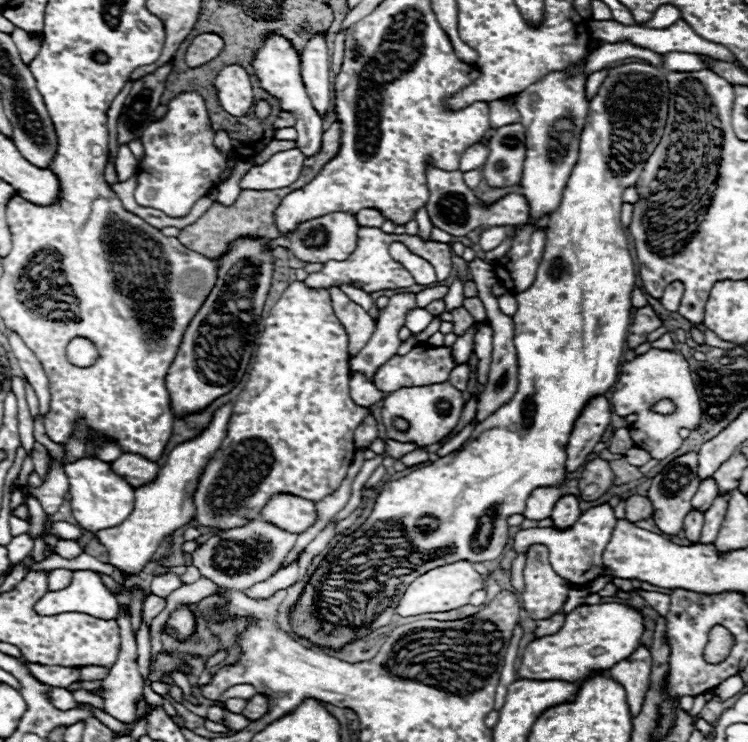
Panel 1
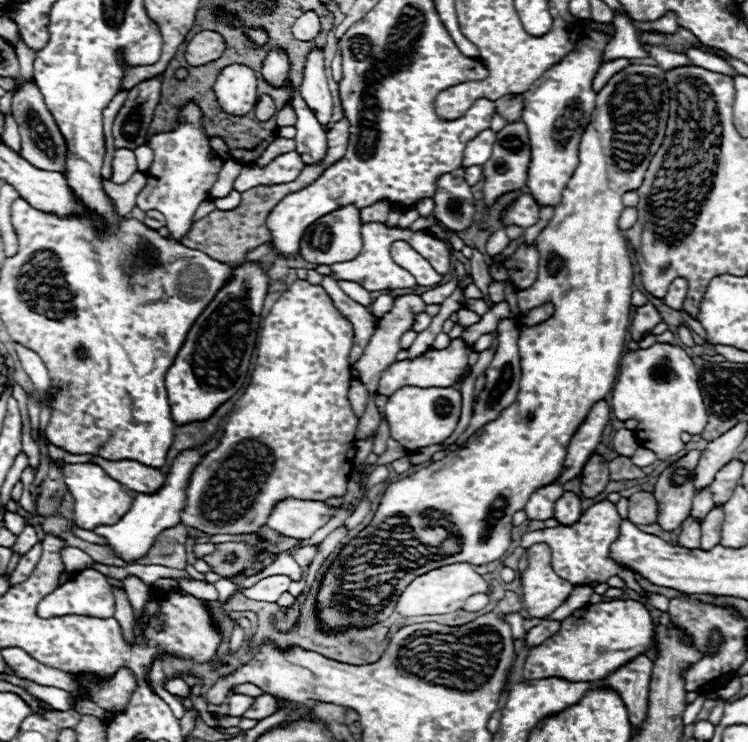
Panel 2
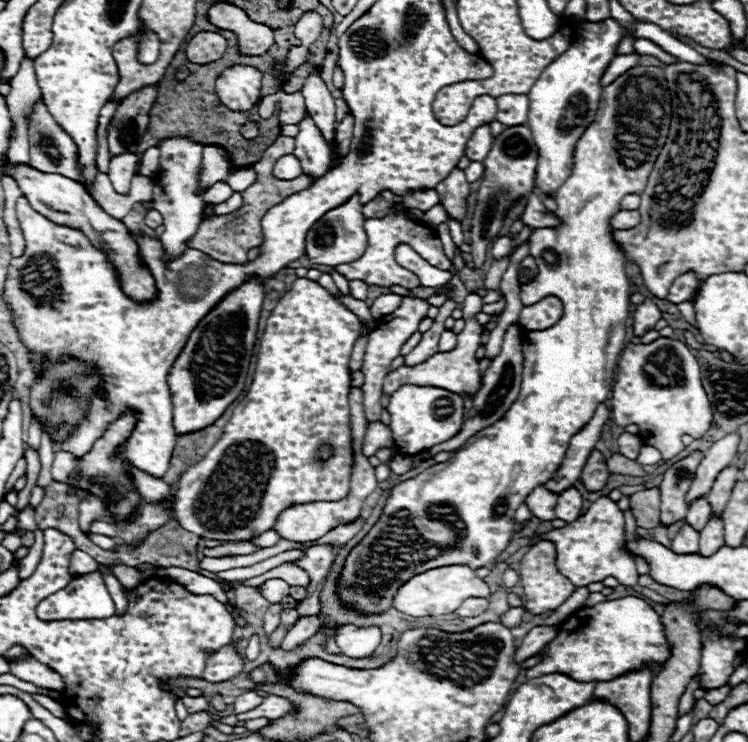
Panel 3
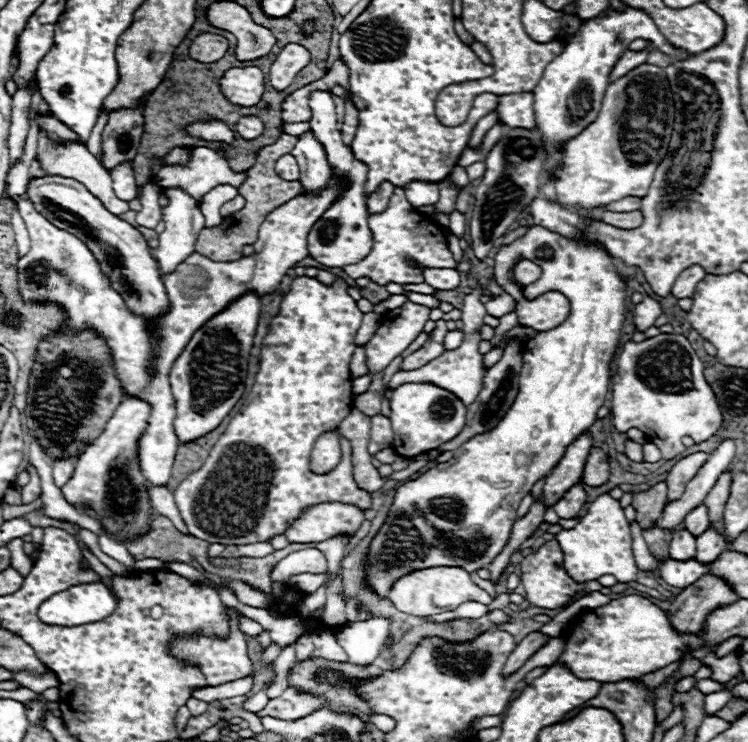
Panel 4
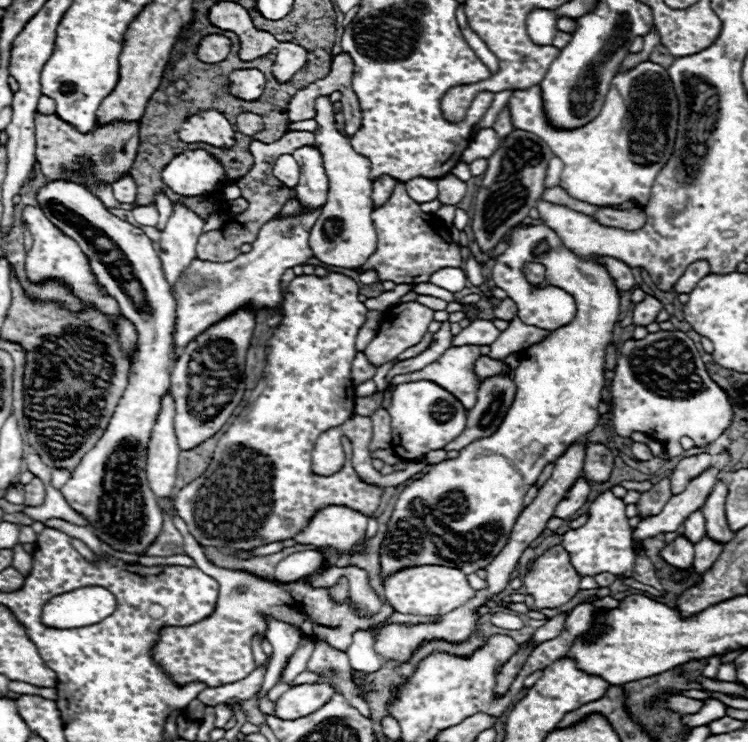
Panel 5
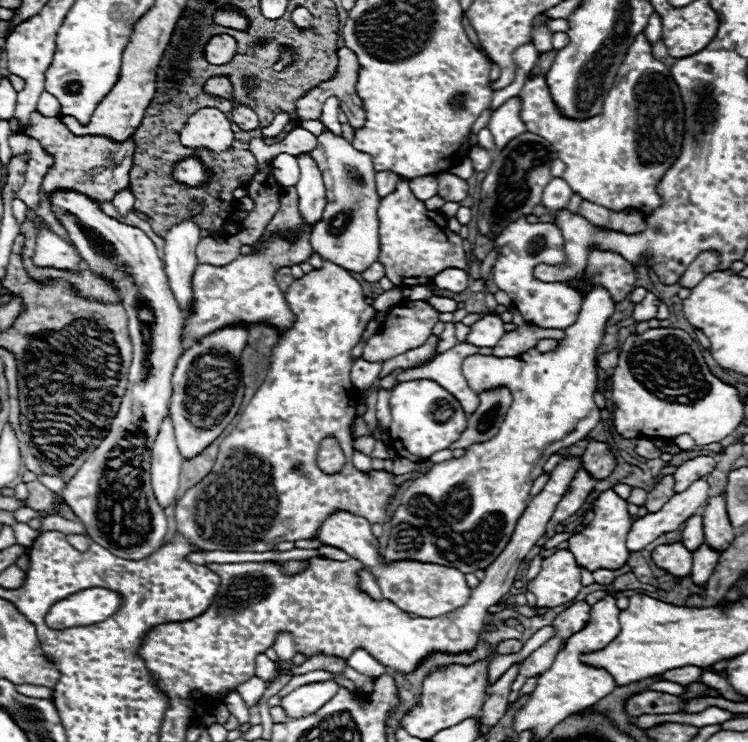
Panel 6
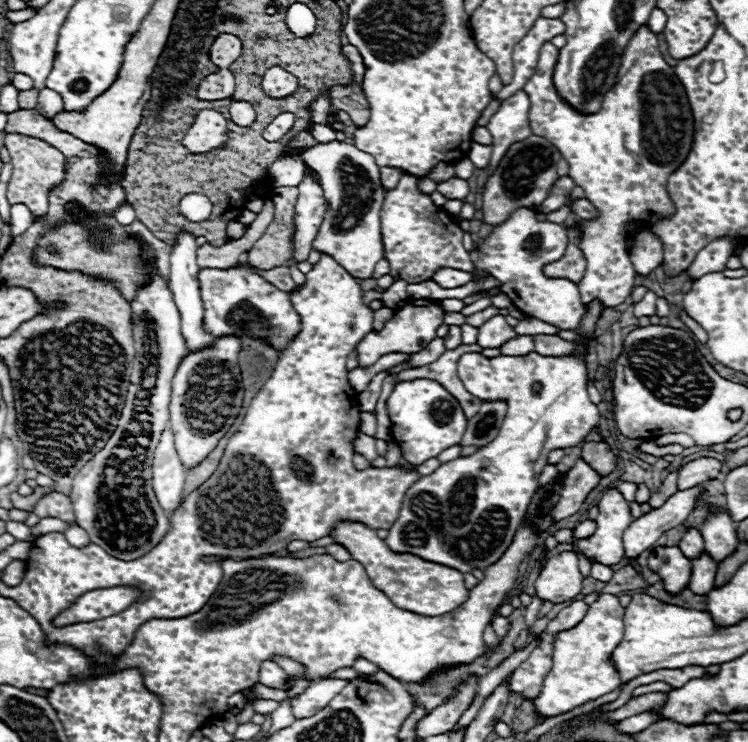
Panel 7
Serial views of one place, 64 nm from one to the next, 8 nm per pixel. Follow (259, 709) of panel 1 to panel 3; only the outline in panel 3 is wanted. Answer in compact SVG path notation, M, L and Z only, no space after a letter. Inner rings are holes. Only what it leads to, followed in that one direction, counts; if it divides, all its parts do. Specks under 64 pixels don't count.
M266 696L264 702L258 708L254 708L250 712L244 712L244 714L238 714L236 717L240 722L254 720L254 718L272 718L272 720L278 720L278 718L284 718L286 714L292 714L292 712L294 712L294 704L288 698Z

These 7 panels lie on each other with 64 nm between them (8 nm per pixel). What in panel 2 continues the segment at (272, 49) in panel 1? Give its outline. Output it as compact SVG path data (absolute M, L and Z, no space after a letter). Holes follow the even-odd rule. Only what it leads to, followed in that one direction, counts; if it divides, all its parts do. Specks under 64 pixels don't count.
M272 50L268 52L266 62L262 64L262 78L272 82L274 86L280 86L288 76L288 68L290 68L288 56L282 50ZM292 92L292 100L294 100L294 110L296 110L296 152L300 154L302 162L306 166L312 164L320 164L324 160L324 154L328 152L328 142L326 142L326 130L320 126L320 122L316 120L316 116L312 114L312 110L308 110L306 102L302 100L300 92Z

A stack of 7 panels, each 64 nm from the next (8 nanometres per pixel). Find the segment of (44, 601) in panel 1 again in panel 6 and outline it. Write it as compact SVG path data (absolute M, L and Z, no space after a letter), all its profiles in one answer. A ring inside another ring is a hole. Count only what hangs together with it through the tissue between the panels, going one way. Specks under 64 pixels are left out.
M88 588L52 606L46 616L46 624L52 628L72 628L102 622L116 614L122 606L118 592L106 588Z

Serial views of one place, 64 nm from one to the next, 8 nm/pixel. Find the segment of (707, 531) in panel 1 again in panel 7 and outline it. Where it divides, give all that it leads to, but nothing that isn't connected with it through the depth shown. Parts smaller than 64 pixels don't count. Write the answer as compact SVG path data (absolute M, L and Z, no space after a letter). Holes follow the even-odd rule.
M704 552L698 560L692 562L692 578L688 588L694 594L710 594L714 590L714 578L716 578L716 562Z

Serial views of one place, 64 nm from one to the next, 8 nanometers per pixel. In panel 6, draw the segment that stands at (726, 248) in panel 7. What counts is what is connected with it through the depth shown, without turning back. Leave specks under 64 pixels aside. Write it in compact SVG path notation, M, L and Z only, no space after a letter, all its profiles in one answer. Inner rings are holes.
M716 250L702 252L702 254L688 266L688 270L682 274L680 284L692 288L692 286L696 286L706 274L716 272L718 266L720 266L720 254L718 254Z

